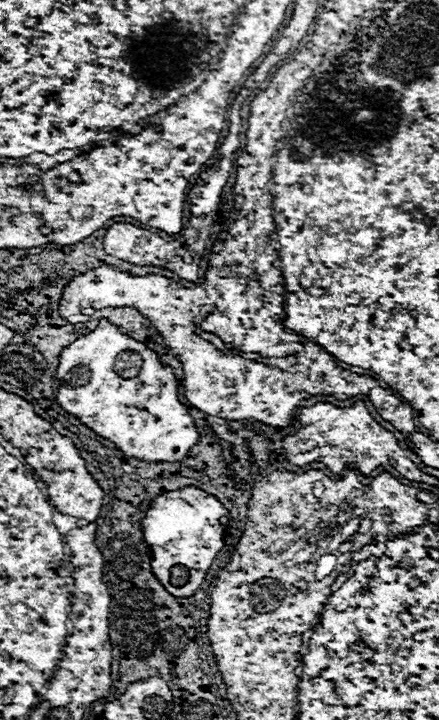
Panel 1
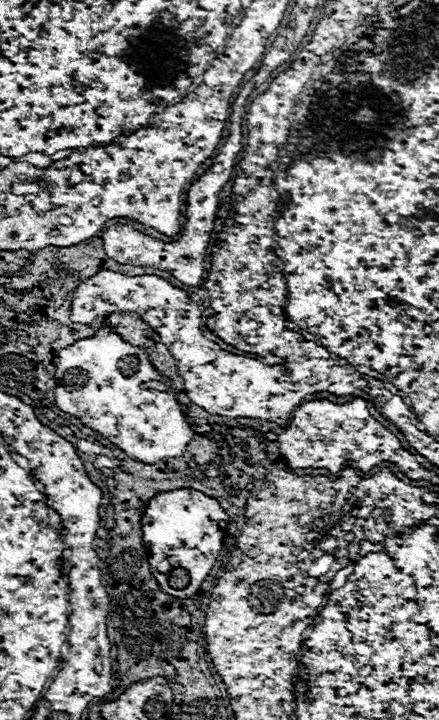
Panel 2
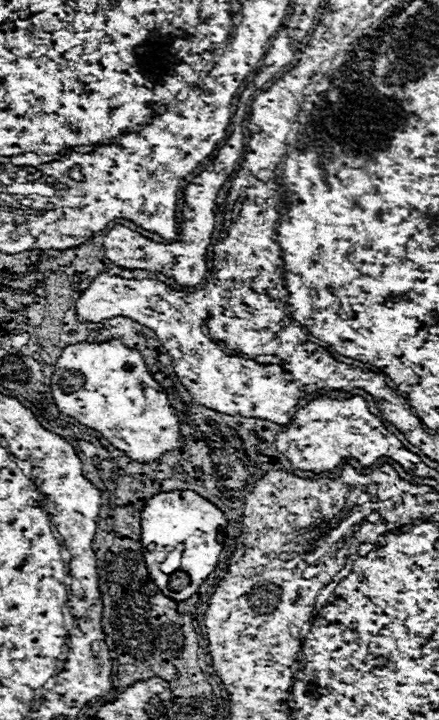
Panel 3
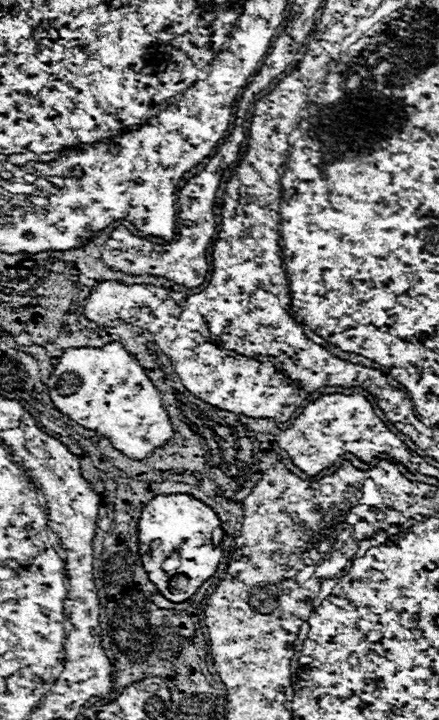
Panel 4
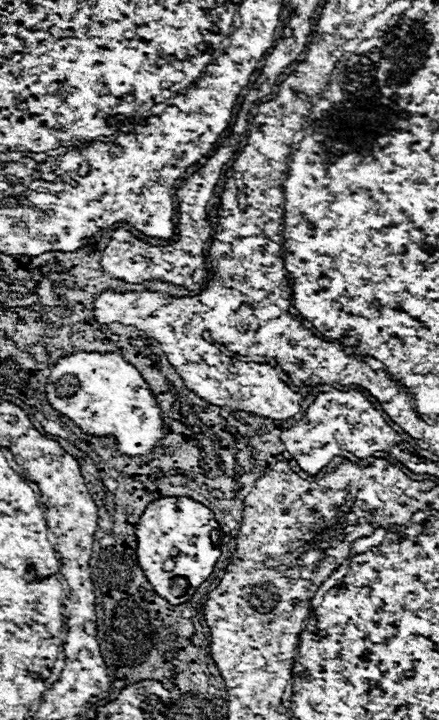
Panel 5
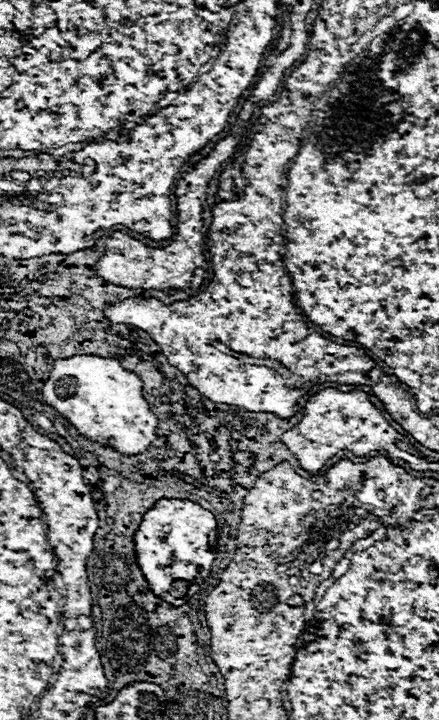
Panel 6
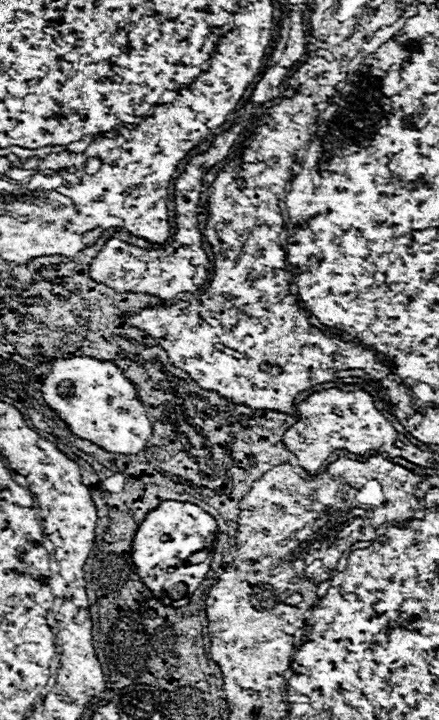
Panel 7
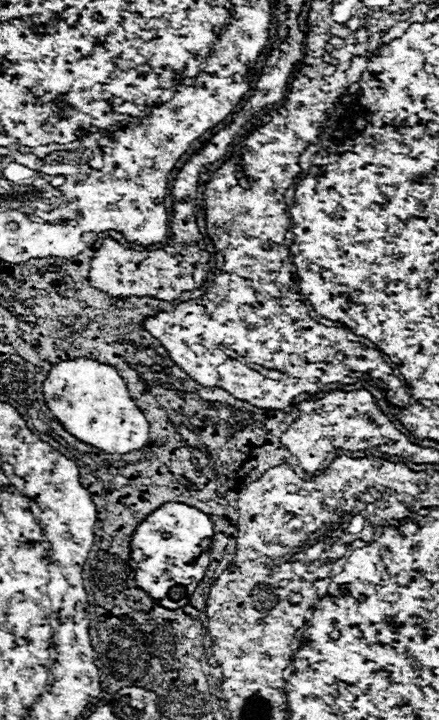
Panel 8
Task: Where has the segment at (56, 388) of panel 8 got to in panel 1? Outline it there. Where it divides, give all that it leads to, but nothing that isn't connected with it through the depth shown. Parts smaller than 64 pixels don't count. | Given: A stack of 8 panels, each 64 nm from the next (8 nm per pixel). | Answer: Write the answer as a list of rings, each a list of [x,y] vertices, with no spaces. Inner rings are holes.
[[[106,318],[86,336],[74,340],[60,352],[58,378],[62,382],[56,402],[76,416],[98,436],[116,444],[128,456],[144,462],[180,462],[190,448],[198,444],[198,428],[192,416],[178,400],[176,376],[164,366],[154,350],[124,334]],[[122,350],[134,350],[142,356],[142,372],[136,378],[122,378],[112,370],[114,358]],[[72,382],[88,382],[72,388]]]

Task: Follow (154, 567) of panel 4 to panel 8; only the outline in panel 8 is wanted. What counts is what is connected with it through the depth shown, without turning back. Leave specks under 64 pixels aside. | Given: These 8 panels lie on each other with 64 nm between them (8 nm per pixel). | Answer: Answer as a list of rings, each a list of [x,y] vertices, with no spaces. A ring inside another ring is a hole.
[[[182,502],[162,504],[162,508],[148,514],[132,534],[130,566],[136,572],[138,586],[142,590],[146,590],[164,608],[176,610],[176,608],[186,606],[190,598],[182,598],[178,602],[170,600],[168,590],[176,584],[182,584],[186,588],[186,596],[190,596],[196,590],[196,586],[202,582],[202,578],[208,570],[208,564],[210,564],[208,556],[200,554],[200,544],[204,538],[208,538],[212,534],[214,534],[212,520],[198,508],[192,508]],[[194,556],[198,556],[198,562],[188,564],[190,558],[194,558]]]

